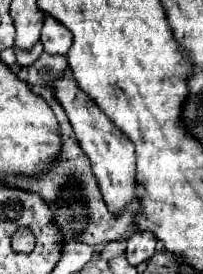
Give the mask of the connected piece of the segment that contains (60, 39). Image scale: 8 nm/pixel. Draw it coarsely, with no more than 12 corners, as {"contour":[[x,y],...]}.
{"contour":[[45,17],[41,43],[47,53],[67,55],[71,31]]}

